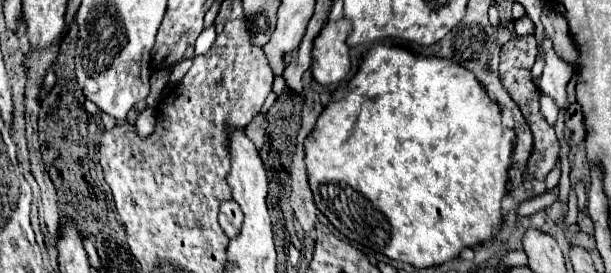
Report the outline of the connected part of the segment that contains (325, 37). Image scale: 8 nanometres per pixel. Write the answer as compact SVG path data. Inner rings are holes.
M348 20L326 22L314 40L312 48L312 76L318 84L338 84L350 72L350 50L346 38L352 32Z

